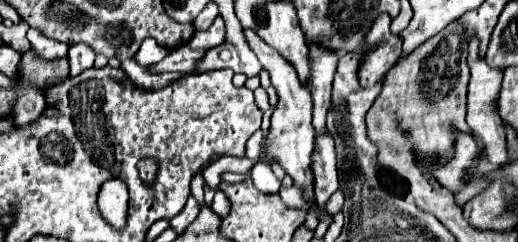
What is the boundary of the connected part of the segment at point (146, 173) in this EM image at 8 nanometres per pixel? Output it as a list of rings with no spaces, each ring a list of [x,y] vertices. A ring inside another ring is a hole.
[[[140,160],[138,172],[140,172],[140,178],[144,180],[144,184],[148,184],[148,186],[154,184],[154,180],[156,180],[156,168],[158,168],[158,164],[154,160]]]

